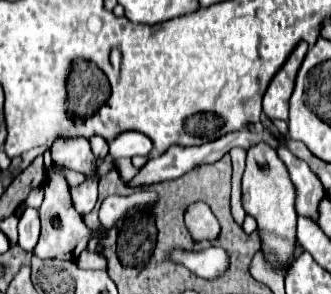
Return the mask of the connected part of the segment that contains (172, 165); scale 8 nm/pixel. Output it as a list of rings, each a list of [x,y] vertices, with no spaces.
[[[243,128],[243,130],[237,130],[237,132],[225,134],[225,136],[217,138],[217,140],[211,140],[211,142],[207,142],[207,144],[193,146],[193,148],[171,146],[165,154],[159,154],[159,156],[149,158],[149,162],[147,162],[147,164],[137,172],[137,176],[135,176],[131,182],[127,182],[127,184],[129,184],[131,188],[141,188],[141,186],[151,186],[151,184],[163,182],[163,180],[173,180],[173,178],[179,178],[179,176],[183,176],[185,172],[189,172],[193,166],[215,162],[215,160],[221,158],[225,152],[229,152],[233,146],[241,146],[241,148],[247,150],[247,148],[253,146],[255,142],[267,142],[267,144],[271,144],[273,148],[277,148],[277,140],[275,140],[275,136],[273,136],[271,132],[267,132],[267,130],[259,130],[259,128],[257,128],[257,132],[251,134],[247,128]]]

